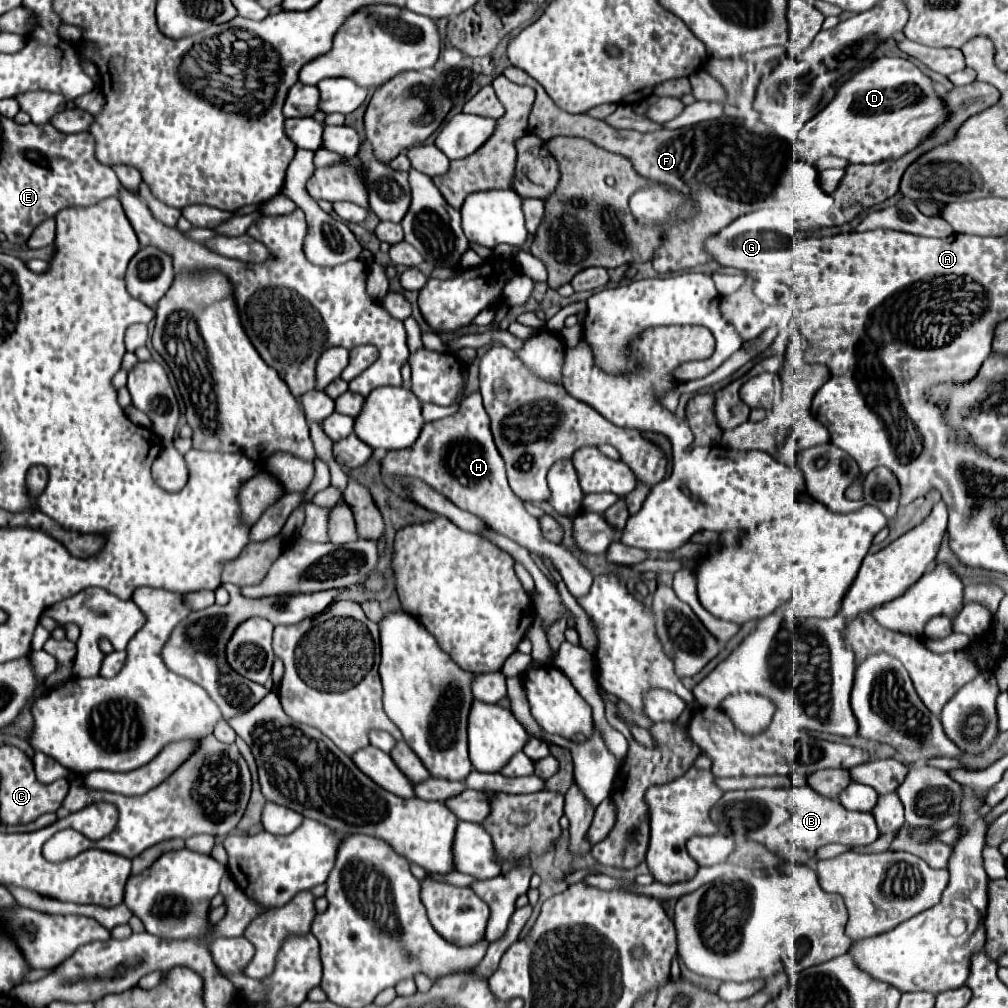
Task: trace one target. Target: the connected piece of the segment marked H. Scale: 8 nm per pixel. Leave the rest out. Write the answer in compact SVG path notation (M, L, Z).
M479 392L469 394L453 416L441 418L439 422L433 422L433 424L425 424L419 438L409 448L387 452L381 466L383 466L385 484L399 496L407 498L407 490L399 488L391 480L393 474L415 476L425 480L431 488L447 496L455 506L481 518L491 530L515 540L517 544L525 546L529 552L549 556L557 566L557 570L561 572L569 592L577 600L587 596L587 590L591 588L591 582L593 582L593 576L589 574L589 570L585 570L579 564L579 560L575 560L561 544L551 544L543 540L537 518L531 516L523 508L523 502L511 492L505 476L505 464L501 454L495 448L495 442L489 430L489 416L483 408Z

